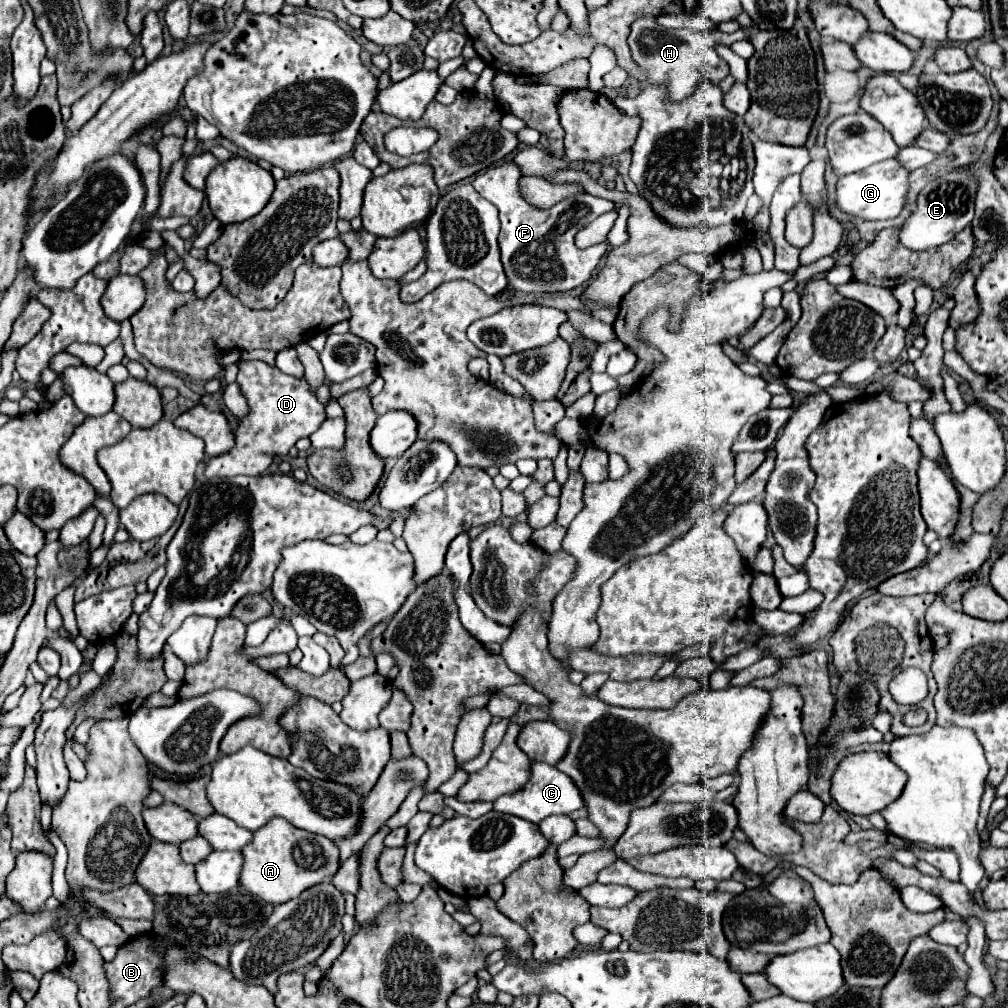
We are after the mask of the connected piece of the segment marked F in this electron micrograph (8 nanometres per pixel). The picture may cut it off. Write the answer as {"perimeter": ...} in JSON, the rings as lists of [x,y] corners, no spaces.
{"perimeter":[[[512,162],[494,164],[476,174],[472,186],[476,192],[490,200],[500,212],[500,250],[504,272],[514,290],[526,294],[550,294],[550,292],[568,292],[576,286],[582,286],[590,280],[594,268],[606,252],[606,246],[592,246],[578,250],[574,246],[574,236],[580,228],[588,226],[594,218],[604,212],[614,210],[614,202],[604,198],[594,198],[588,194],[574,194],[548,210],[530,208],[518,194],[520,170]]]}

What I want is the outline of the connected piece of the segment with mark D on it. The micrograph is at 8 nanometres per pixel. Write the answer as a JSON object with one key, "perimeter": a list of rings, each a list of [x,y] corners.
{"perimeter":[[[258,360],[240,362],[238,384],[242,386],[242,394],[248,398],[252,412],[250,416],[240,418],[240,424],[234,430],[234,448],[222,456],[210,458],[204,470],[206,478],[230,478],[240,474],[260,476],[276,454],[288,454],[298,438],[308,438],[326,420],[322,414],[324,404],[310,390],[308,382],[304,378],[282,374],[276,366],[268,366]]]}

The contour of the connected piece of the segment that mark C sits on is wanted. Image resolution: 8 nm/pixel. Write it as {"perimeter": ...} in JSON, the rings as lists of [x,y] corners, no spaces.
{"perimeter":[[[536,760],[530,764],[530,780],[518,792],[504,794],[504,796],[500,796],[494,802],[494,810],[496,812],[506,812],[506,814],[524,818],[524,820],[534,822],[534,824],[538,824],[540,820],[544,820],[546,816],[552,816],[552,814],[568,814],[568,812],[578,810],[582,806],[584,806],[584,800],[580,798],[580,792],[572,784],[572,780],[566,774],[558,772],[554,766],[540,764]]]}

